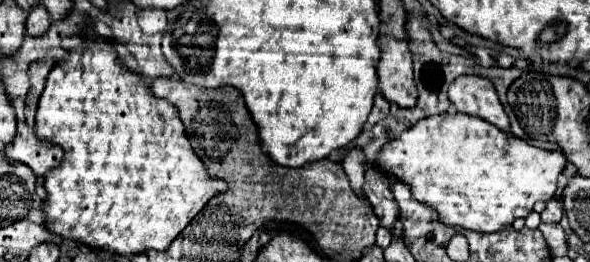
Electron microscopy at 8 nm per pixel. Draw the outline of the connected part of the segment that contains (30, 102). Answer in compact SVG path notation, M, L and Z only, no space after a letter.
M33 63L29 67L29 79L31 79L31 87L29 87L29 93L27 93L27 107L25 107L25 119L27 119L27 125L35 125L35 111L37 111L37 101L41 97L41 91L45 87L45 79L47 79L47 73L53 69L53 63Z

